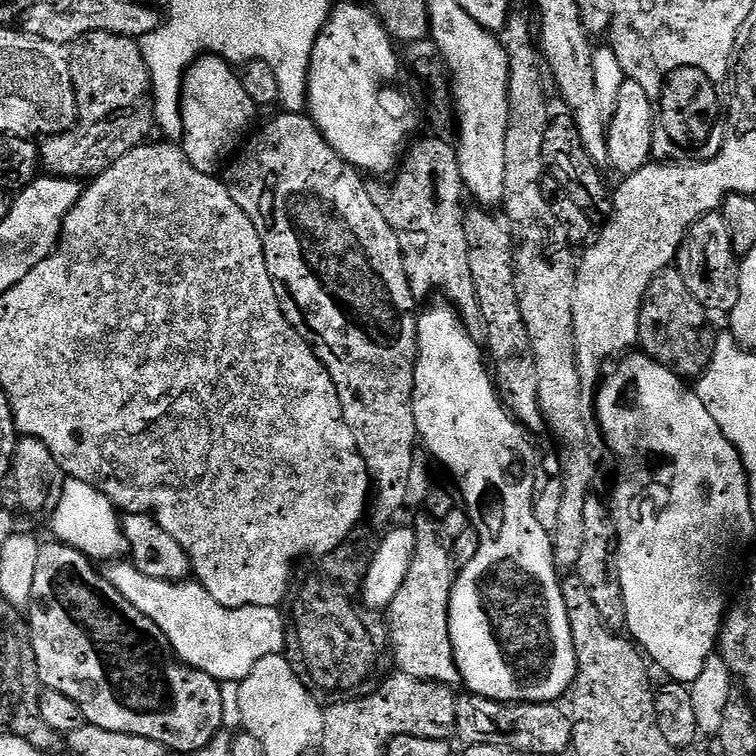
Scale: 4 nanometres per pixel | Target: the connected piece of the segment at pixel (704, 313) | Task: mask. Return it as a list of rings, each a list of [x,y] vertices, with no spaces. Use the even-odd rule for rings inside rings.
[[[669,266],[658,273],[644,295],[644,305],[640,310],[640,335],[638,344],[645,356],[651,356],[660,364],[665,364],[671,372],[681,378],[699,377],[712,361],[712,347],[716,336],[708,325],[708,309],[686,290],[679,268]]]

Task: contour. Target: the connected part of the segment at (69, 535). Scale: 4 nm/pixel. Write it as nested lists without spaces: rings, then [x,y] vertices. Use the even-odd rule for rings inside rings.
[[[68,478],[59,485],[58,495],[54,500],[55,506],[56,509],[52,512],[51,535],[61,544],[76,548],[96,562],[108,562],[125,555],[122,516],[106,494],[102,494],[86,482]]]

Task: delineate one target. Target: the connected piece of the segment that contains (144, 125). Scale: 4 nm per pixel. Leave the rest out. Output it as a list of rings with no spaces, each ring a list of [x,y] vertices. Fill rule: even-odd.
[[[91,32],[86,34],[70,48],[70,59],[72,61],[72,81],[74,82],[74,90],[76,91],[76,122],[66,132],[59,132],[57,136],[47,137],[39,145],[40,162],[45,173],[53,176],[62,176],[65,178],[95,178],[111,166],[115,160],[122,158],[132,148],[137,148],[139,144],[145,143],[149,139],[148,136],[154,132],[154,101],[152,99],[151,72],[147,68],[146,52],[143,47],[133,37],[119,36],[118,34],[110,34],[109,32]]]

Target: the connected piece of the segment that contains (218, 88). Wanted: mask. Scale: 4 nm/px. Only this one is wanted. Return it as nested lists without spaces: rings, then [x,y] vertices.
[[[197,56],[180,86],[180,125],[184,128],[182,147],[190,166],[207,176],[216,176],[225,167],[224,155],[228,151],[231,153],[253,127],[256,112],[258,106],[250,94],[242,90],[240,73],[233,65],[222,56]]]

